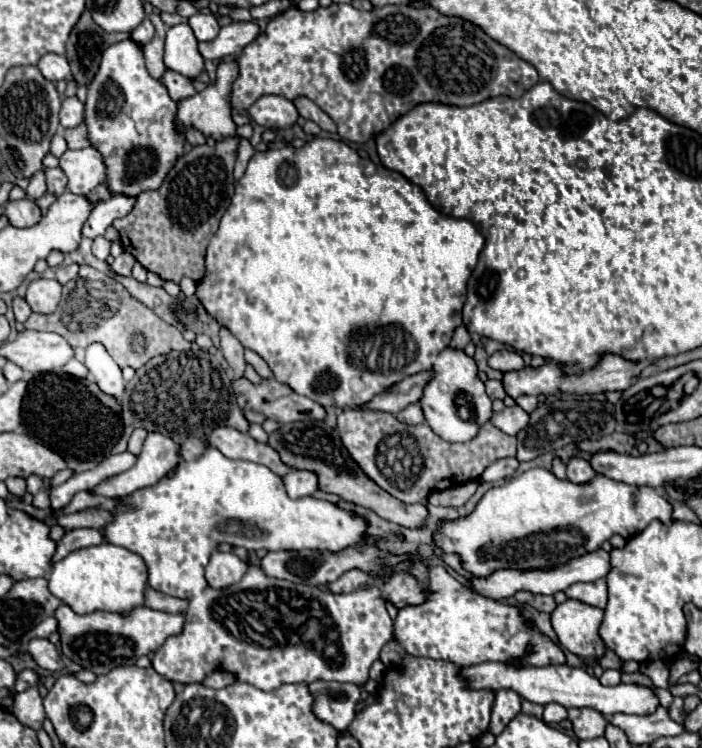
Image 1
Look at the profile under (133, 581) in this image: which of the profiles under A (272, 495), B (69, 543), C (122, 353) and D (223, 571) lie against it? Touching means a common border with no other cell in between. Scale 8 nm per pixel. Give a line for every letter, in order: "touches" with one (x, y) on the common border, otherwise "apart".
A: touches (133, 552)
B: touches (76, 550)
C: apart
D: apart

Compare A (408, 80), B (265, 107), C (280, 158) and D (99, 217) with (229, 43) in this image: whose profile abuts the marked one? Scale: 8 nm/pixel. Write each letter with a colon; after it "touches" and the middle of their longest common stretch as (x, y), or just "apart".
A: touches (248, 44)
B: apart
C: apart
D: apart

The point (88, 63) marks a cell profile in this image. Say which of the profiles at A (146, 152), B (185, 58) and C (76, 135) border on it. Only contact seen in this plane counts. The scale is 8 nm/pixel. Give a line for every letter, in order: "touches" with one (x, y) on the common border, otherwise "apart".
A: touches (100, 62)
B: apart
C: apart

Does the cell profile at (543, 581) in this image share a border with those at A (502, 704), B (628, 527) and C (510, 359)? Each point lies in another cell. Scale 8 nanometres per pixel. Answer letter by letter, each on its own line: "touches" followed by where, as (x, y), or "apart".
A: apart
B: touches (537, 568)
C: apart

